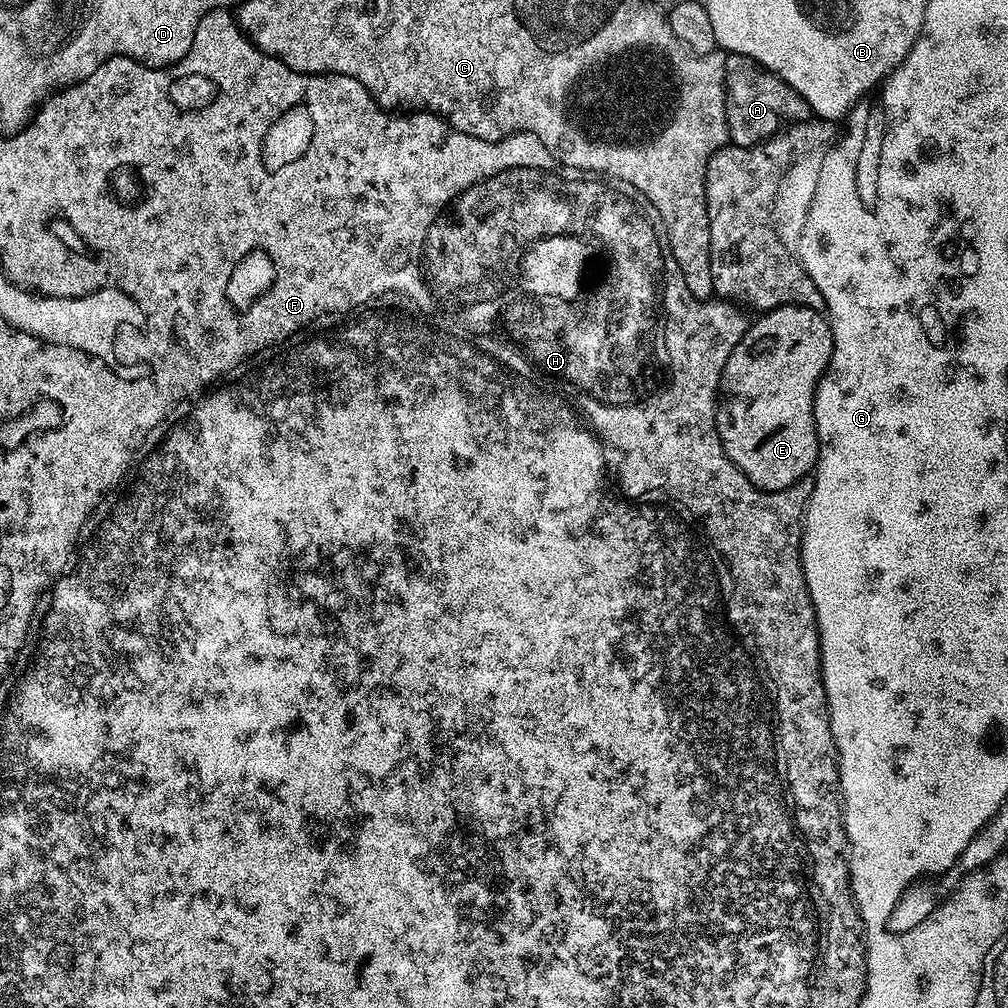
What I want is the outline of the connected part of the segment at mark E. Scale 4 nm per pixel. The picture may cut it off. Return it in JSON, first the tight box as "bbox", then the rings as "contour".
{"bbox":[716,304,832,492],"contour":[[[793,304],[774,308],[756,321],[753,319],[738,346],[734,346],[720,376],[722,399],[716,410],[716,429],[730,462],[734,462],[756,488],[777,492],[794,486],[794,482],[815,469],[820,443],[814,422],[814,398],[831,357],[832,328],[825,313]]]}

